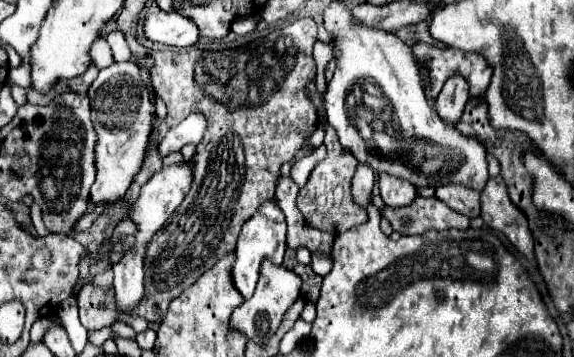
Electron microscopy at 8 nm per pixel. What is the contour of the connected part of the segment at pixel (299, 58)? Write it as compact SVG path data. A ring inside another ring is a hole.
M297 19L283 29L271 31L265 39L249 43L249 49L223 49L223 51L201 51L191 49L177 53L171 49L151 53L155 65L151 69L151 83L167 103L167 125L179 125L191 111L207 117L205 139L197 145L191 157L193 181L187 197L167 221L165 229L147 247L145 257L145 295L135 307L133 315L147 321L163 321L169 303L179 297L189 285L201 277L203 271L211 269L221 257L235 249L235 241L247 217L255 215L255 209L275 195L275 185L281 177L281 165L291 161L301 149L307 137L317 129L317 113L313 103L307 99L305 87L315 77L313 45L317 41L317 25L313 19Z

